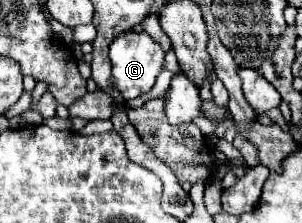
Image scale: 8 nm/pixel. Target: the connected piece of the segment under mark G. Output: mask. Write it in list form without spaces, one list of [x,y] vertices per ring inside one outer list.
[[[127,30],[111,42],[109,58],[113,64],[111,78],[115,82],[115,88],[121,92],[121,96],[125,100],[131,100],[131,98],[139,98],[141,94],[145,94],[153,88],[155,78],[163,70],[163,64],[165,64],[165,50],[147,32]]]

